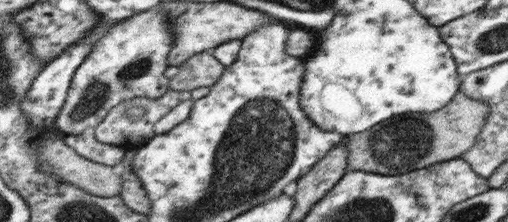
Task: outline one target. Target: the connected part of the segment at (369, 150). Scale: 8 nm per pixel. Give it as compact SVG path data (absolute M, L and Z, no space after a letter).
M458 91L452 102L441 111L393 116L393 120L385 120L385 124L377 124L377 128L371 128L369 132L348 135L346 147L350 155L347 170L397 176L455 159L475 146L488 118L489 107L484 102Z

